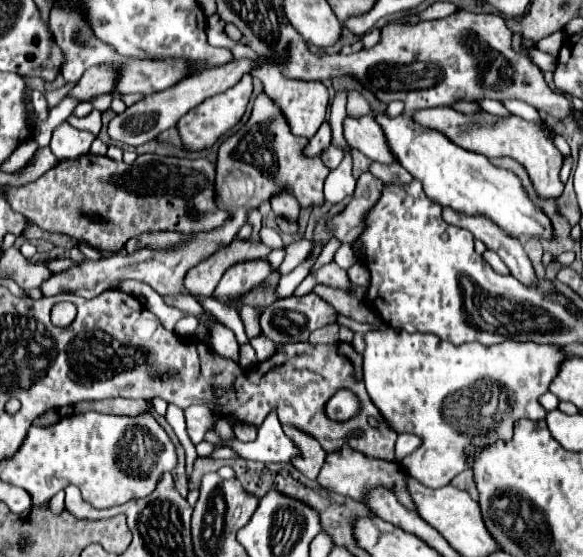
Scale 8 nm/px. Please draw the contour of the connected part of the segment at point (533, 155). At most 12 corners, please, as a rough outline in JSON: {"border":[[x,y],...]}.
{"border":[[422,109],[412,119],[462,149],[514,157],[558,197],[562,153],[534,123]]}

